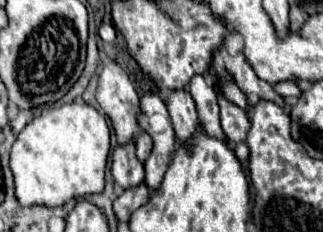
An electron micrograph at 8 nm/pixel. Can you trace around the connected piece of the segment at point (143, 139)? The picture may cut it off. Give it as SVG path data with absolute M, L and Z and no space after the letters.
M141 133L141 135L137 137L137 159L139 159L141 163L145 163L145 159L147 159L149 153L151 153L151 149L153 149L153 141L149 141L149 135L147 135L147 133Z

